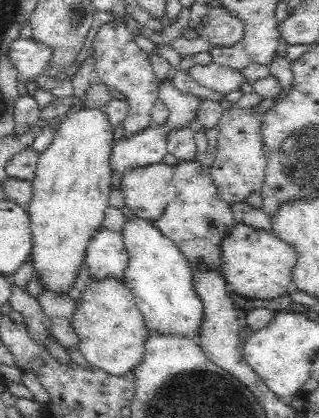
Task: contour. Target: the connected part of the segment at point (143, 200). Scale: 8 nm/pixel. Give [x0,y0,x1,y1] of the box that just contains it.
[118,162,177,221]

